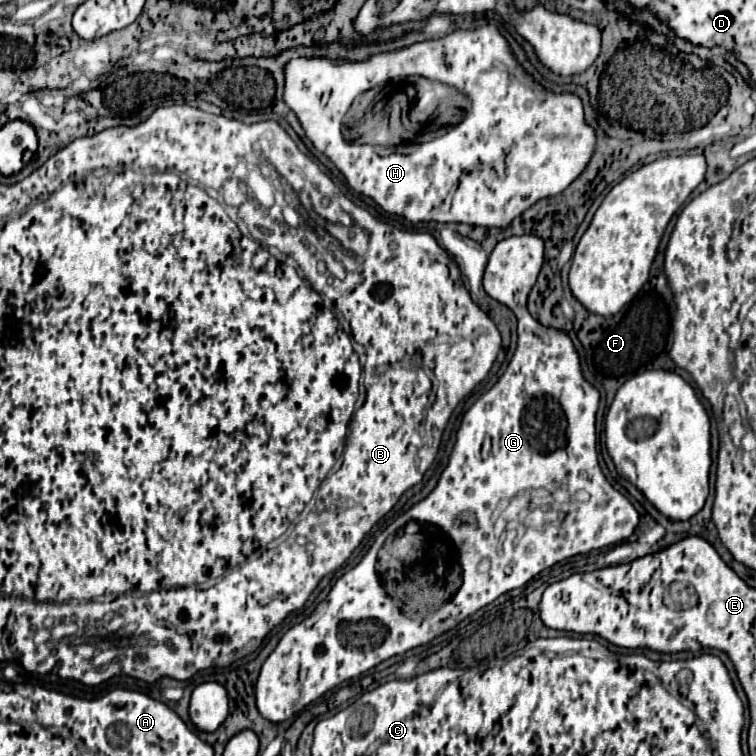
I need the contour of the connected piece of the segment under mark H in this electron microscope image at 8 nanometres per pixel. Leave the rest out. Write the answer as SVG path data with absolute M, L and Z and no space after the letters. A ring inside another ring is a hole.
M484 25L470 31L454 31L440 41L414 43L412 47L386 55L376 55L362 63L300 57L286 65L284 75L284 101L298 115L306 137L314 143L314 147L338 167L338 171L346 177L348 185L354 191L372 197L384 211L402 215L412 223L438 221L508 227L514 217L532 207L536 201L564 191L586 169L594 153L594 129L588 127L584 121L582 101L572 93L552 95L530 75L524 73L512 57L510 45L498 33L496 25ZM410 75L420 75L460 89L470 97L471 111L446 135L428 143L382 147L344 141L341 131L343 119L352 101L360 93L374 89L380 83L400 81Z

